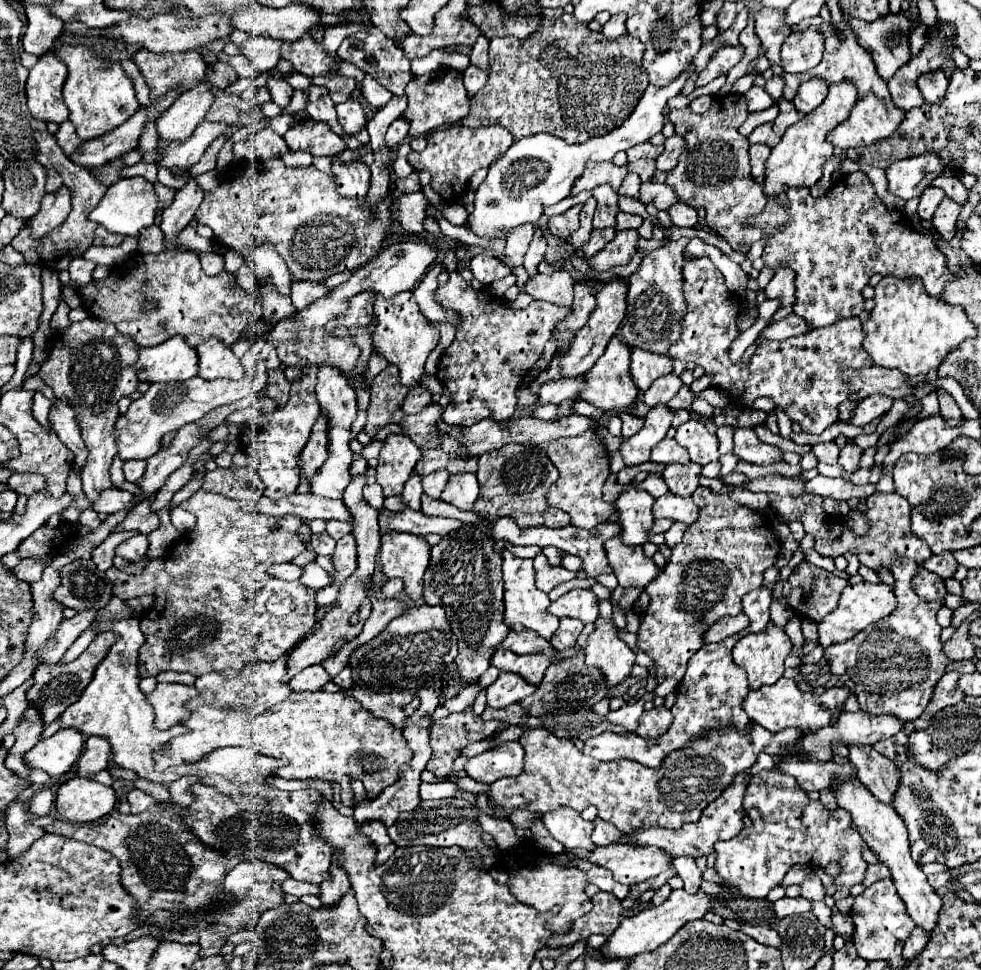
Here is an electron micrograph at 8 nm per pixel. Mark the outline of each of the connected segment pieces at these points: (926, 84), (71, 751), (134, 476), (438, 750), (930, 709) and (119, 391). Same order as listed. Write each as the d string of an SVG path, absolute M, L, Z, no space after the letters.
M934 70L934 74L922 74L918 80L916 80L922 96L926 98L926 102L930 104L938 104L944 94L946 94L946 86L948 86L948 80L944 76L944 70Z
M60 728L54 736L40 740L32 750L24 754L24 760L44 772L48 772L52 778L58 778L66 774L72 764L82 754L82 734L78 730Z
M134 460L134 462L124 462L124 476L128 482L138 482L146 470L144 460Z
M472 706L458 712L458 714L450 714L448 718L442 720L434 720L430 724L430 748L432 748L432 756L426 764L426 770L432 772L438 778L444 778L446 774L450 774L450 768L454 764L454 760L460 756L460 750L466 748L466 742L478 742L478 740L488 740L488 738L496 738L502 730L506 730L510 724L504 720L482 720L480 716L476 716L472 712Z
M946 672L942 676L942 680L936 684L936 690L934 690L934 696L930 700L930 704L926 706L926 710L922 712L922 716L918 716L914 720L914 726L916 730L924 730L930 722L930 718L940 712L942 708L946 706L952 706L956 702L960 702L964 696L962 696L962 690L958 690L958 678L960 674L958 672Z
M86 318L72 322L68 330L56 334L52 356L42 364L38 376L54 390L56 398L66 400L76 410L76 420L82 428L82 438L90 450L88 464L80 472L84 492L94 502L100 490L110 488L110 464L116 456L116 442L112 438L114 424L120 416L118 400L136 392L138 378L134 374L134 362L138 358L138 346L128 336L122 336L114 324Z

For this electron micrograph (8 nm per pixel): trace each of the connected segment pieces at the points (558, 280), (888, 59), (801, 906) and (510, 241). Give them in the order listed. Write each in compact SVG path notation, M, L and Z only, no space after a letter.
M558 270L552 276L536 274L530 276L524 292L534 300L544 300L558 306L570 306L574 299L574 281L566 270Z
M886 14L876 22L850 20L850 26L876 64L878 76L888 82L894 72L898 72L910 56L910 32L912 24L904 14Z
M800 896L798 898L782 898L774 904L778 918L790 916L790 914L802 914L802 912L808 912L810 908L812 908L812 904L806 898L800 898Z
M524 224L520 228L516 228L508 238L506 238L506 250L504 256L508 260L510 266L522 266L524 262L524 254L528 250L528 244L534 236L534 226L532 224Z

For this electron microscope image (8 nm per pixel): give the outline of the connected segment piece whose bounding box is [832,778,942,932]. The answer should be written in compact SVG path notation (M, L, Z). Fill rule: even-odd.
M854 778L854 782L838 782L838 786L834 786L832 792L836 796L838 806L844 808L852 816L854 830L858 830L858 834L864 838L864 842L876 854L876 858L884 866L888 866L892 882L898 890L898 896L904 900L912 920L918 926L922 926L926 932L932 932L934 926L936 926L936 920L938 920L938 912L942 908L942 900L934 892L934 888L928 884L926 874L920 870L920 866L910 856L908 830L906 830L904 820L896 814L896 810L892 806L878 802L870 794L870 790L866 790L866 786L862 786L862 782L858 782L858 778Z

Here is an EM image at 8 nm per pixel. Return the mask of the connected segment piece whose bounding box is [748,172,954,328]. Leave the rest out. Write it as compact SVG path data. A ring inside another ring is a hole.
M864 172L844 176L822 198L812 198L808 188L788 188L786 194L790 200L788 210L770 198L766 210L748 222L760 226L768 238L762 254L766 266L788 266L794 270L794 314L812 328L858 316L864 310L862 288L872 274L888 274L902 280L918 278L924 282L926 292L936 298L940 298L944 284L954 278L934 238L914 230L900 210L888 210ZM780 224L786 224L784 232L776 232Z

